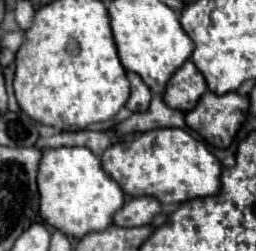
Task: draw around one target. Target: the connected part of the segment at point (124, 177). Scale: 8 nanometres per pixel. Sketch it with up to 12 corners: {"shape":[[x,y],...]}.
{"shape":[[181,128],[111,144],[129,196],[179,204],[219,192],[221,162]]}

